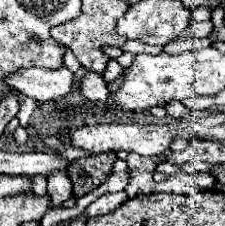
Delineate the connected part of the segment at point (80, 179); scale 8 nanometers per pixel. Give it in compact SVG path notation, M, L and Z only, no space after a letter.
M115 152L73 160L67 172L71 174L71 182L73 182L73 198L81 198L89 194L93 188L97 188L99 184L103 184L111 174L115 160L117 160Z

